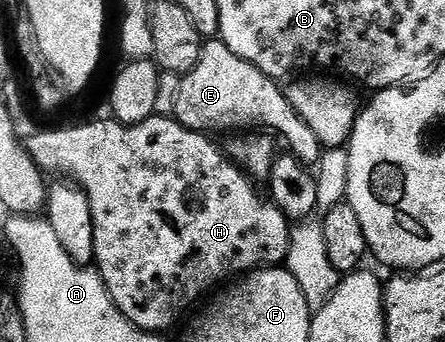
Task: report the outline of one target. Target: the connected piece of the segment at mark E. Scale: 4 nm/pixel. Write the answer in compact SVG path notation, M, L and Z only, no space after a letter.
M219 38L206 40L197 65L180 80L174 118L191 131L245 131L264 129L279 133L289 145L288 152L308 167L318 164L323 146L313 129L288 101L276 80L242 61Z

